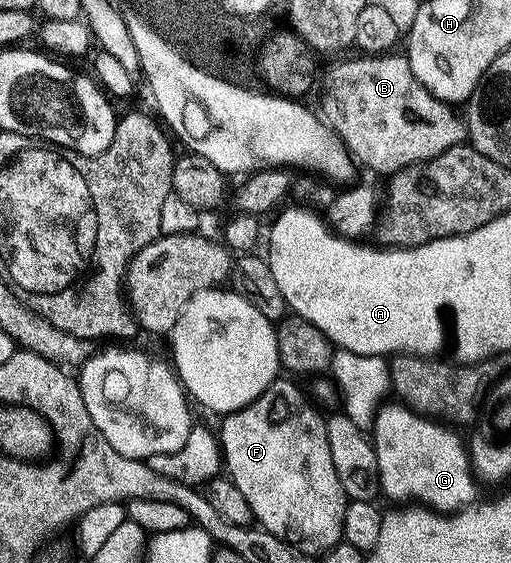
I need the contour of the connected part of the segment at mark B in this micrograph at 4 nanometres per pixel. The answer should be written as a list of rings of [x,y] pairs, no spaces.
[[[363,55],[360,56],[360,61],[341,62],[340,65],[337,66],[327,77],[327,90],[323,93],[323,111],[321,110],[322,116],[325,118],[327,125],[339,134],[339,138],[346,145],[348,153],[350,153],[354,160],[367,171],[371,171],[371,129],[375,129],[375,135],[379,135],[377,129],[387,129],[387,137],[383,137],[381,141],[387,141],[387,157],[389,157],[389,165],[391,165],[391,167],[389,167],[389,175],[396,175],[403,169],[410,169],[412,165],[421,165],[425,161],[437,159],[441,155],[457,150],[456,148],[462,143],[462,141],[466,142],[468,140],[467,126],[464,118],[460,116],[460,114],[458,117],[458,115],[455,114],[458,112],[456,112],[452,106],[447,105],[441,99],[434,97],[434,95],[420,83],[417,79],[417,75],[413,75],[411,65],[407,62],[406,56],[395,56],[396,55]]]

